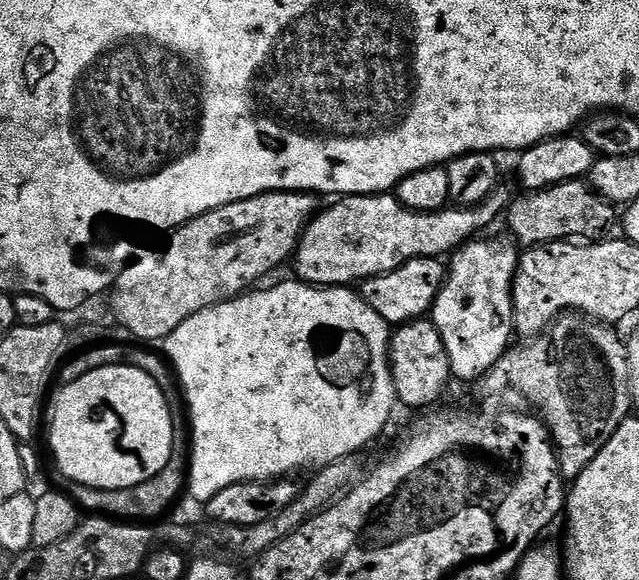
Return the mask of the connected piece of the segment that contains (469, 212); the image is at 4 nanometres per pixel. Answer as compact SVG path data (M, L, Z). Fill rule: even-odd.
M497 184L490 192L490 196L486 196L486 200L479 202L477 206L459 207L452 204L443 210L411 210L388 192L341 197L333 201L336 202L333 206L328 206L325 210L323 207L305 226L294 255L295 277L307 282L309 286L351 287L353 284L365 282L368 278L394 272L402 264L415 258L443 259L459 250L461 246L465 246L467 242L483 235L480 233L487 226L494 225L499 218L501 221L502 215L511 206L514 197L514 191L504 185Z

